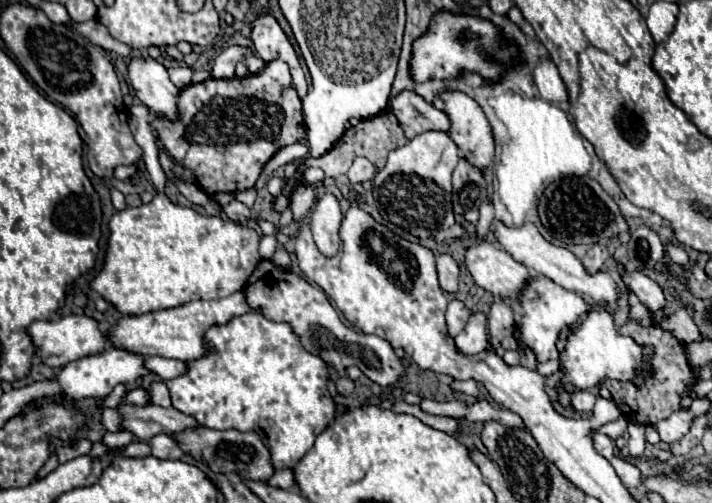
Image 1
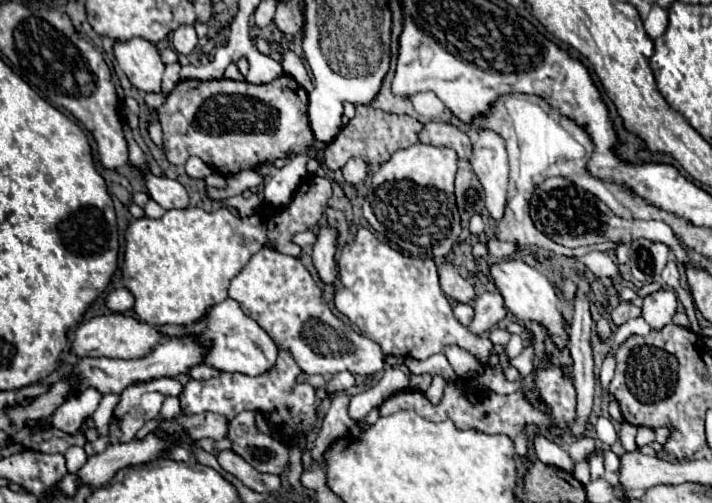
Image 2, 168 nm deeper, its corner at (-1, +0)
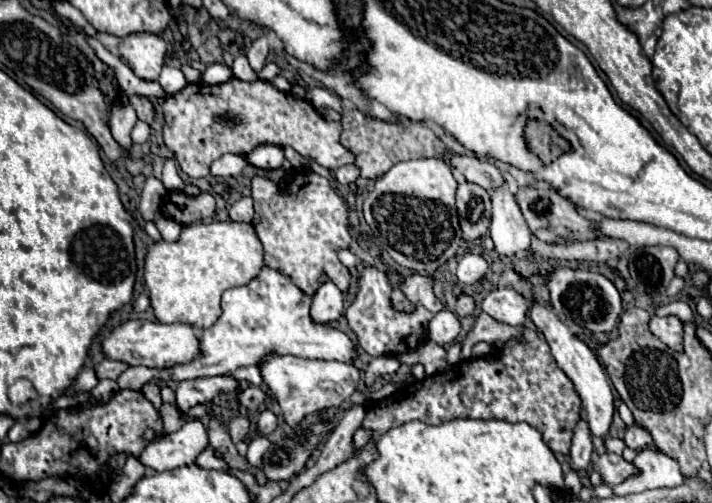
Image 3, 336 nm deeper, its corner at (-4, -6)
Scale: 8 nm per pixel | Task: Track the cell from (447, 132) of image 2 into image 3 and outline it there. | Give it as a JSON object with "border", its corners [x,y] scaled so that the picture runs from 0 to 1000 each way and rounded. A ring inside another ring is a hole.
{"border":[[[629,302],[626,318],[635,326],[635,334],[652,346],[657,362],[671,366],[680,378],[694,378],[697,370],[705,370],[711,362],[711,346],[699,330],[677,322],[666,310],[643,310],[638,302]]]}

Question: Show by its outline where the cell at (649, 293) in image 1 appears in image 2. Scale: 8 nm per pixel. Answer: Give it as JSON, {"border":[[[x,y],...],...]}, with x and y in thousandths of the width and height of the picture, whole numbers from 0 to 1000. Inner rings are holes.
{"border":[[[923,577],[903,592],[903,632],[914,652],[931,652],[942,640],[942,628],[948,624],[951,592],[945,577]]]}

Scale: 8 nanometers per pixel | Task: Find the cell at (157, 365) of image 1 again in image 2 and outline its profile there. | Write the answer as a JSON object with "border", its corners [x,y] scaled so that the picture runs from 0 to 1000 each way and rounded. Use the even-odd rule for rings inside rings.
{"border":[[[277,724],[277,728],[271,728],[263,744],[265,744],[271,755],[291,755],[291,751],[296,751],[296,748],[305,748],[308,740],[305,740],[302,732],[288,728],[288,724]]]}

